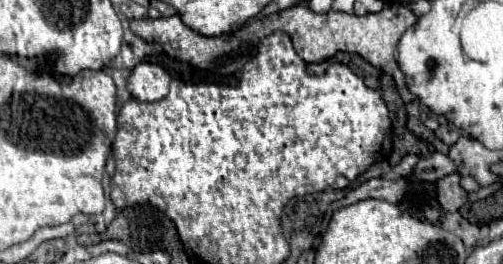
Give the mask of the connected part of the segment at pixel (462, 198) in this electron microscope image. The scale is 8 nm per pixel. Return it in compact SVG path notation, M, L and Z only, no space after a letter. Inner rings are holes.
M448 174L436 182L438 202L444 210L456 212L468 202L468 192L460 186L460 174Z

